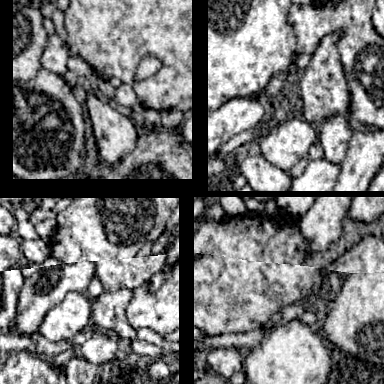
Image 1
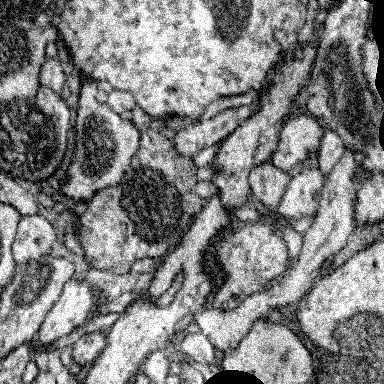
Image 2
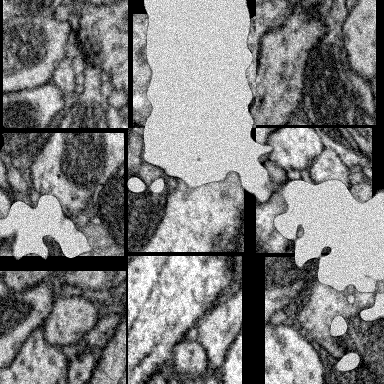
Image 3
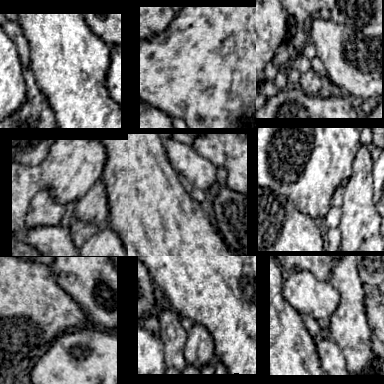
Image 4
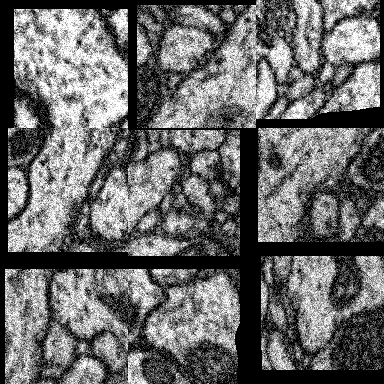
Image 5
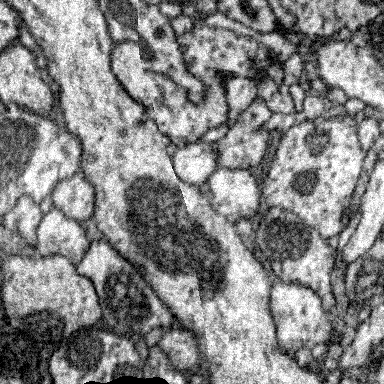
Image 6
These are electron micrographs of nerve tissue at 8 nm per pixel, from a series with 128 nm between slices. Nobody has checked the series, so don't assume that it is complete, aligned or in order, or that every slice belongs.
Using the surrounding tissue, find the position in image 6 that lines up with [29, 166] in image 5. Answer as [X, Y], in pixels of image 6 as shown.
[105, 24]

